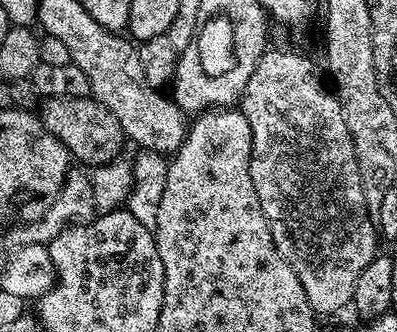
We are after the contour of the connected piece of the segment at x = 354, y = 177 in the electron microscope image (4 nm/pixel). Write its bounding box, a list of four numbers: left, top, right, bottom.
[242,50,378,312]

